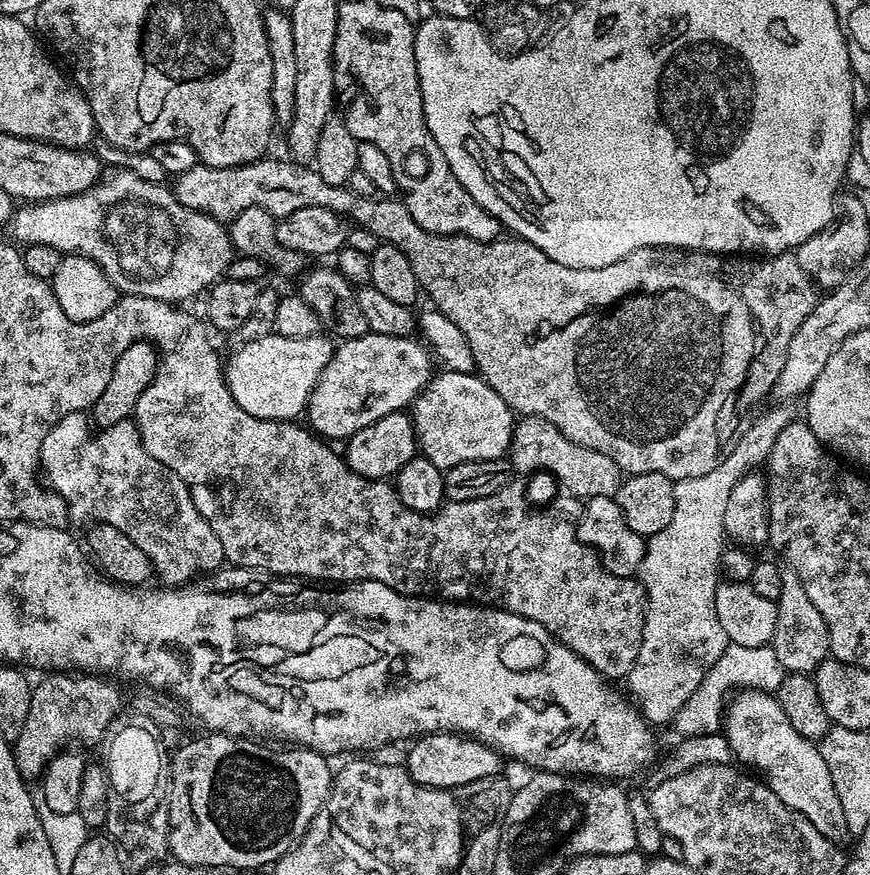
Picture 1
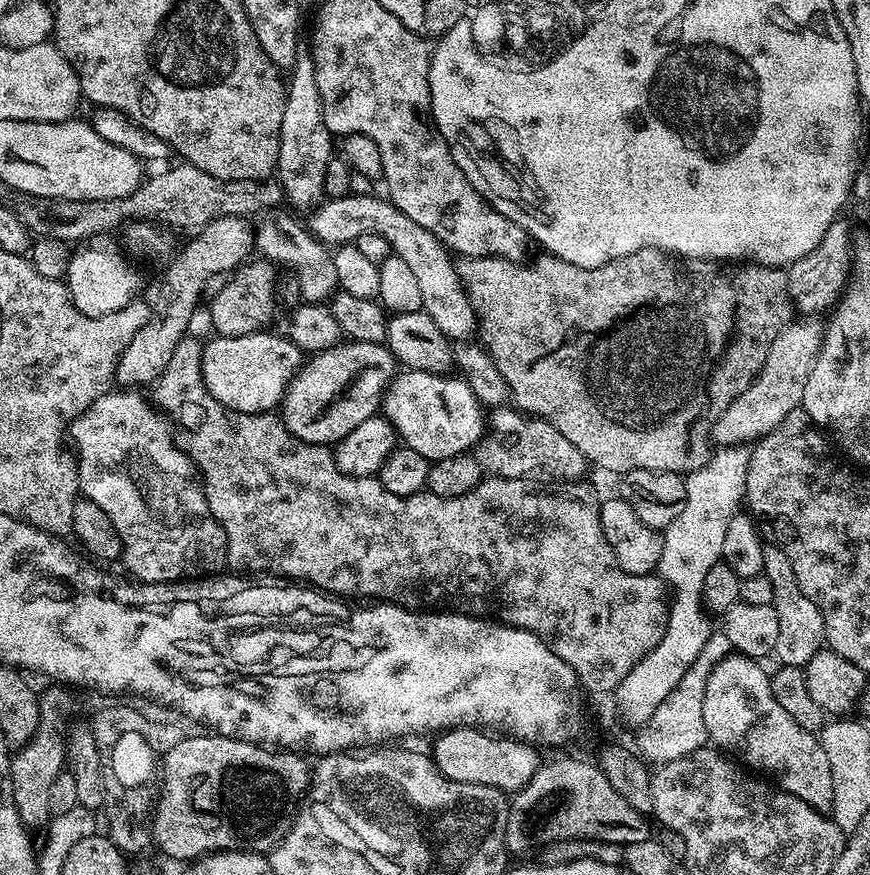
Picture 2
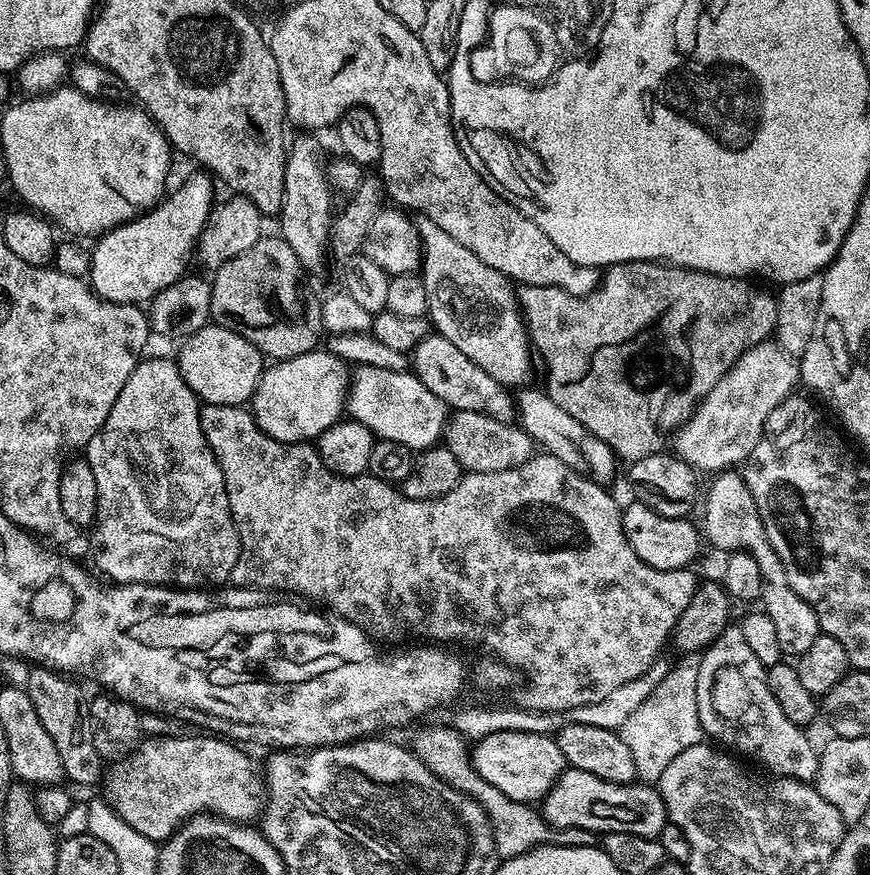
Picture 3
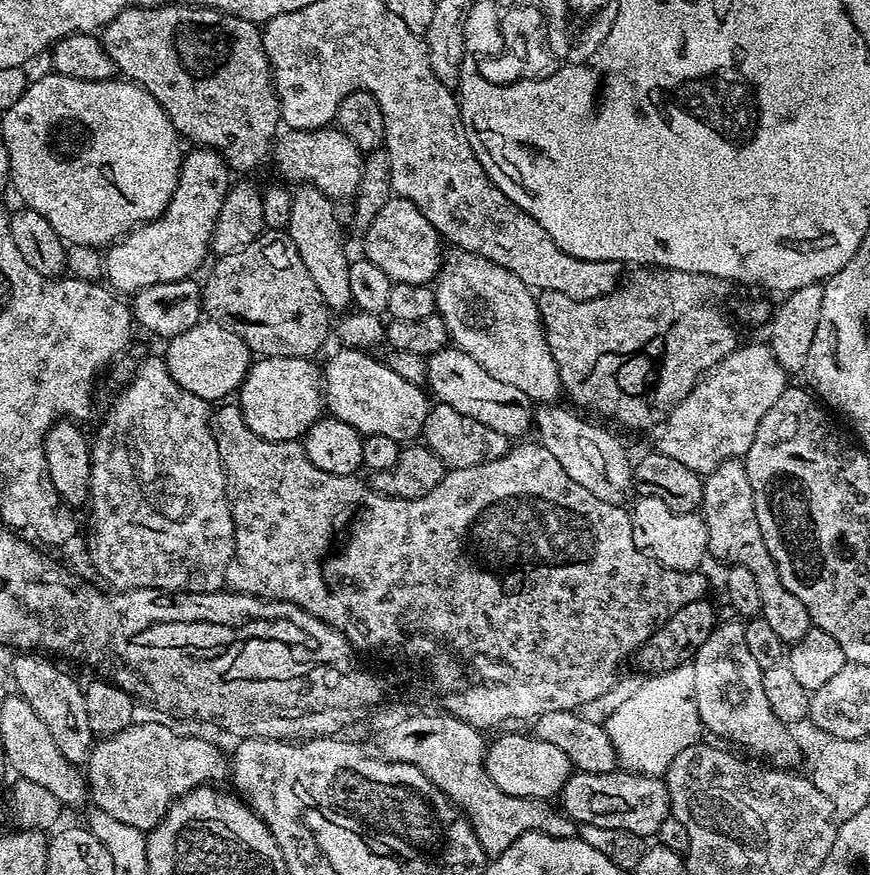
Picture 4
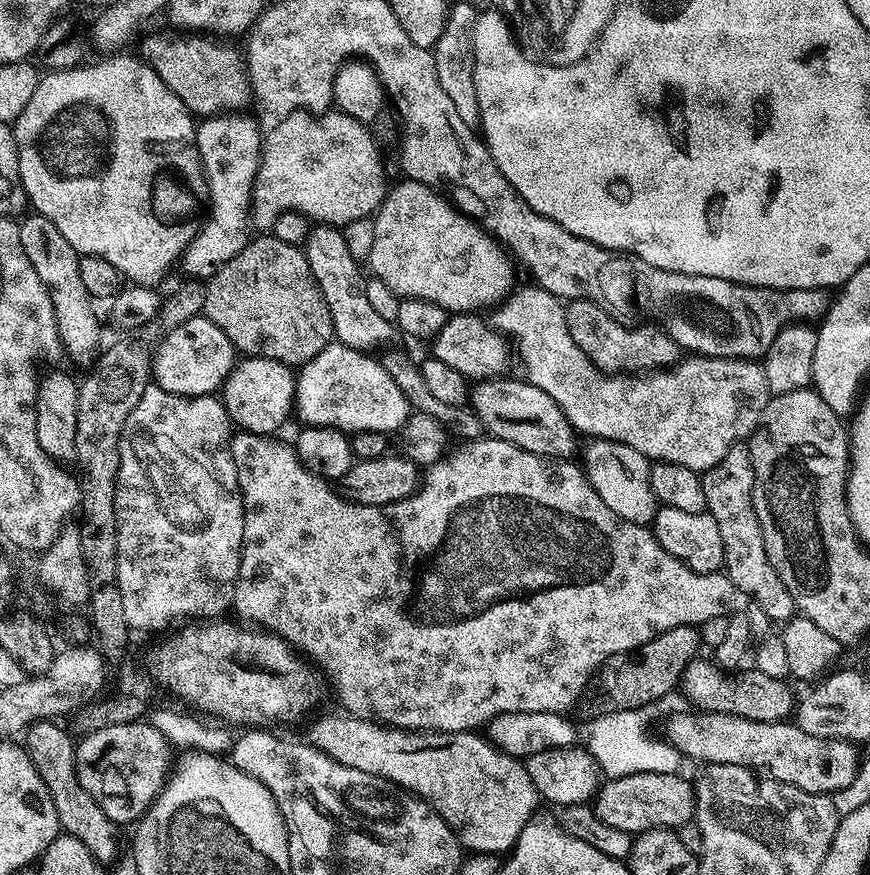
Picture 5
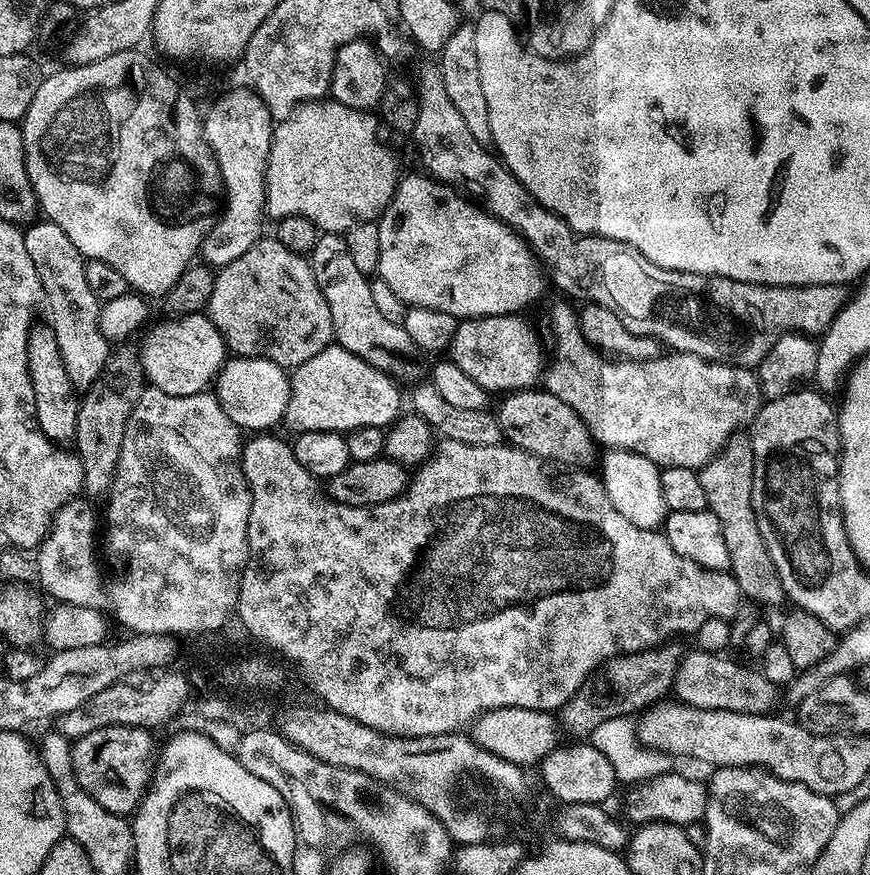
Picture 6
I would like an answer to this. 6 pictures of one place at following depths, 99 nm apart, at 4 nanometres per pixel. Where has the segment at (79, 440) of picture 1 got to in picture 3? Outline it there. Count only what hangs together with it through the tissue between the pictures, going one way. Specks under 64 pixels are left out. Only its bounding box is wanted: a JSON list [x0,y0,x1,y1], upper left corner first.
[86,356,240,589]

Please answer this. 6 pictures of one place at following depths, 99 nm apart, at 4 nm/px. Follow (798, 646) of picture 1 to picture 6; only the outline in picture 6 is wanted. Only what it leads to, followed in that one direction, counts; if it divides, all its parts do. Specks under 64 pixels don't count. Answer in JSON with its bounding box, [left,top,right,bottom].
[699,435,785,606]

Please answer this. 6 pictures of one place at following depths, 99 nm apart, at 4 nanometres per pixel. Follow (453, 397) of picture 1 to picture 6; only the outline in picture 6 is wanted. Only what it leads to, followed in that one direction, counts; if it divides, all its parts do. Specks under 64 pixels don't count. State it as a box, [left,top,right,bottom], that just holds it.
[283,342,401,434]

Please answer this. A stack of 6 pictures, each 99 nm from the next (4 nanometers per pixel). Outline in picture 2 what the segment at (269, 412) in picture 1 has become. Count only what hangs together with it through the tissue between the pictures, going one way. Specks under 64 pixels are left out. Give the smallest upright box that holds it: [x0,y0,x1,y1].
[200,330,302,412]

